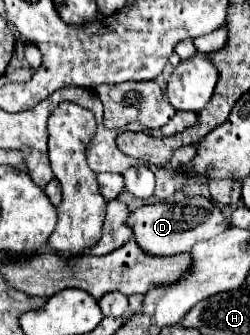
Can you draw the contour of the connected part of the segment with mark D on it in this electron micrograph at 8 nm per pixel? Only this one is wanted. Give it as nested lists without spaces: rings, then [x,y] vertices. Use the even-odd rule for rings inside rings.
[[[180,196],[180,198],[168,200],[168,202],[146,204],[138,210],[134,210],[128,216],[126,224],[128,224],[128,228],[134,230],[136,244],[150,256],[184,254],[196,242],[210,240],[228,228],[228,220],[218,210],[218,206],[212,204],[212,200],[202,198],[202,196]]]

